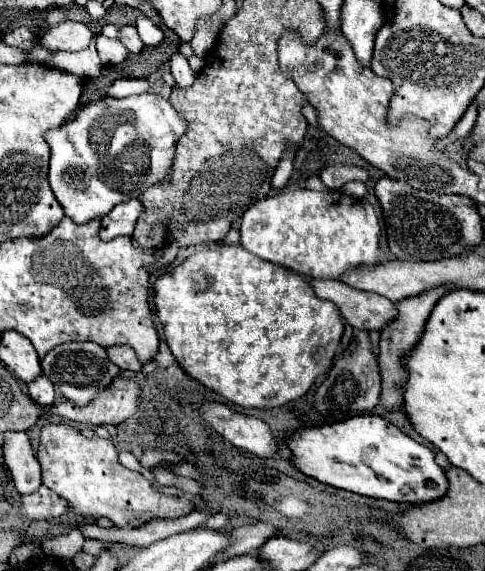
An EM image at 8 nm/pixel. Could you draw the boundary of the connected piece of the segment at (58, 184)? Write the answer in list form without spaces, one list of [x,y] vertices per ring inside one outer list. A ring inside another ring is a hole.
[[[145,92],[129,98],[101,98],[93,104],[87,104],[75,120],[63,124],[63,128],[47,132],[47,144],[51,148],[51,164],[49,164],[49,184],[51,190],[73,222],[83,224],[93,218],[105,216],[119,202],[127,202],[133,196],[141,194],[153,182],[161,182],[169,176],[171,158],[175,154],[177,140],[185,134],[187,122],[177,114],[169,100],[163,96]]]

